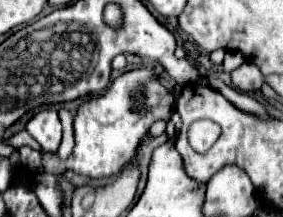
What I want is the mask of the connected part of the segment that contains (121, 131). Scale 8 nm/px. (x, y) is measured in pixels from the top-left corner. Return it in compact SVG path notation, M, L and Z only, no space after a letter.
M154 65L154 67L140 67L140 69L132 69L122 73L120 77L116 77L110 87L106 91L102 91L100 95L90 97L86 103L82 103L76 111L74 117L74 151L68 159L60 159L56 153L43 153L42 164L46 172L64 173L64 171L74 171L92 179L98 177L112 177L118 171L122 171L122 167L136 155L136 149L140 145L140 141L144 139L144 135L148 133L150 125L154 121L168 121L172 117L172 109L174 109L174 95L158 81L160 73L162 73L162 65Z

